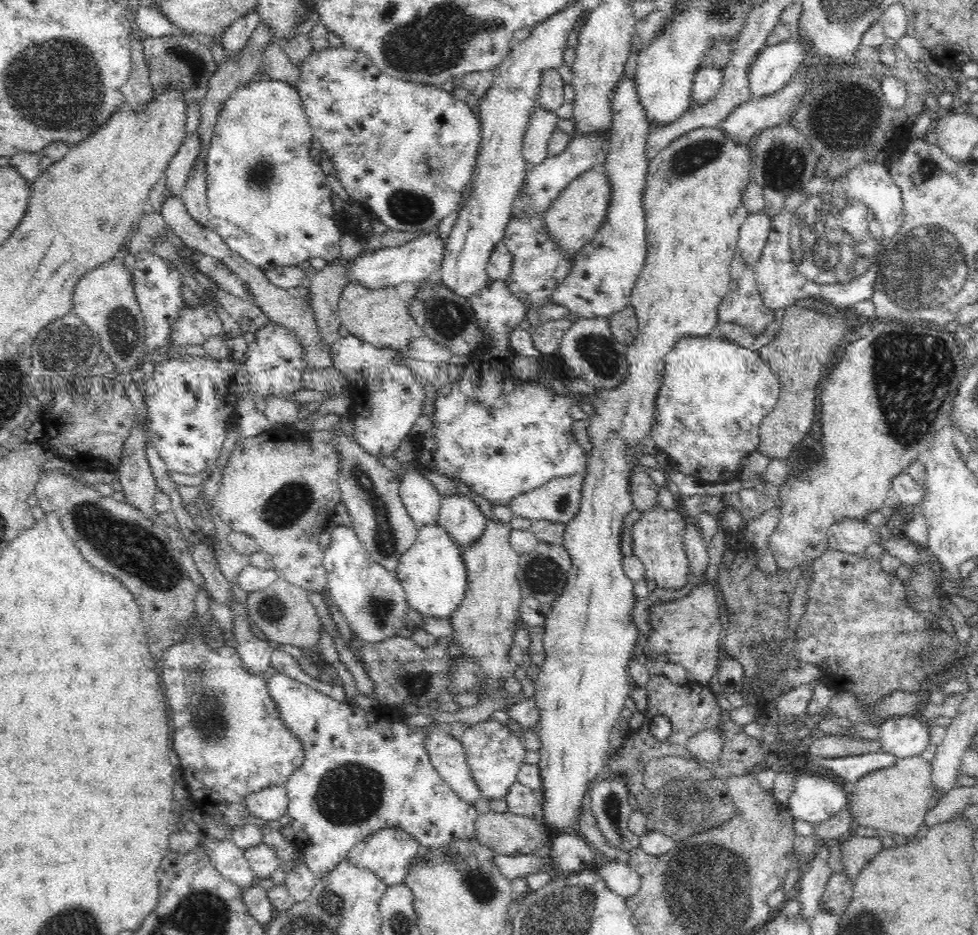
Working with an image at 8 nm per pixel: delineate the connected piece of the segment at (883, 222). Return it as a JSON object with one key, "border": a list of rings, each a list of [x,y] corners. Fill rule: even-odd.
{"border":[[[888,162],[859,164],[836,180],[816,178],[808,181],[806,192],[789,194],[784,208],[773,216],[762,256],[754,266],[757,287],[764,304],[770,310],[794,306],[799,298],[828,300],[838,308],[852,307],[873,295],[878,272],[877,256],[885,240],[892,238],[903,223],[901,190],[889,173]]]}

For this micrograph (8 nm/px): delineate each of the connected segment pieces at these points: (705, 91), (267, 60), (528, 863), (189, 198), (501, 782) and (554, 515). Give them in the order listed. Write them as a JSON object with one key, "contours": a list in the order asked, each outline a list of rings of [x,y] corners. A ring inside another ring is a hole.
{"contours":[[[[704,65],[698,69],[694,76],[691,99],[696,109],[704,108],[720,92],[722,72],[723,70],[716,65]]],[[[274,40],[264,48],[260,70],[272,79],[286,81],[294,87],[299,81],[299,67],[290,60],[290,57],[283,50],[283,45]]],[[[526,853],[522,856],[506,856],[505,854],[494,854],[494,865],[502,871],[502,874],[511,881],[518,877],[527,877],[540,871],[540,867],[545,865],[545,869],[551,871],[551,856],[545,859],[536,857],[536,853]]],[[[196,159],[187,176],[185,191],[180,196],[191,217],[204,227],[209,226],[206,172],[206,161]]],[[[494,718],[468,727],[461,738],[470,772],[480,787],[481,798],[502,800],[517,781],[520,765],[524,763],[526,747],[506,724]]],[[[582,474],[548,480],[544,486],[512,498],[509,507],[516,517],[566,525],[578,515],[584,480]]]]}

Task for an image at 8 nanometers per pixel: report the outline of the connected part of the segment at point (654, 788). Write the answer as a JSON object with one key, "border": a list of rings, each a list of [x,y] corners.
{"border":[[[682,757],[652,759],[644,770],[644,785],[650,791],[657,793],[664,783],[672,779],[689,777],[693,765],[693,761]]]}

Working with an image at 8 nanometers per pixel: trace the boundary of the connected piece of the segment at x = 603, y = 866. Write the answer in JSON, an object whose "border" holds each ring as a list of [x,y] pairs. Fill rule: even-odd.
{"border":[[[599,859],[596,864],[598,876],[616,894],[629,897],[638,892],[641,885],[640,875],[628,864],[617,861]]]}

